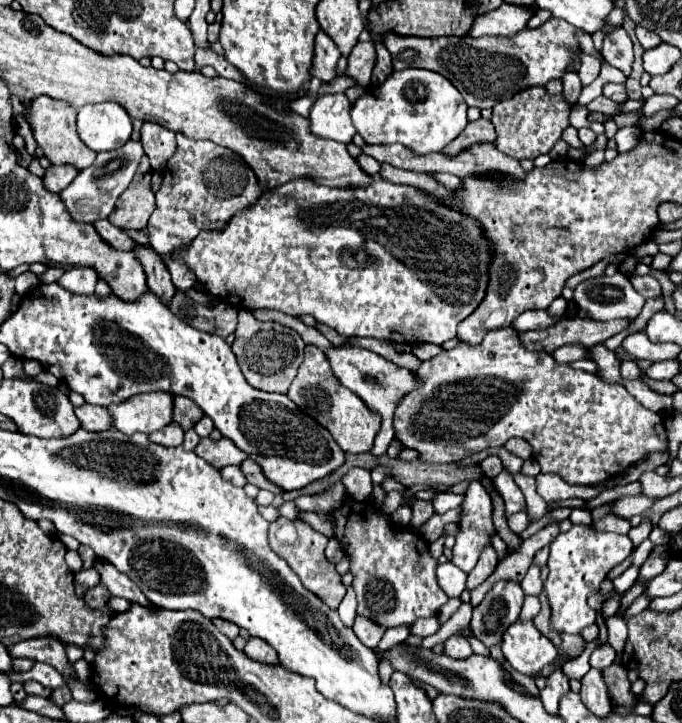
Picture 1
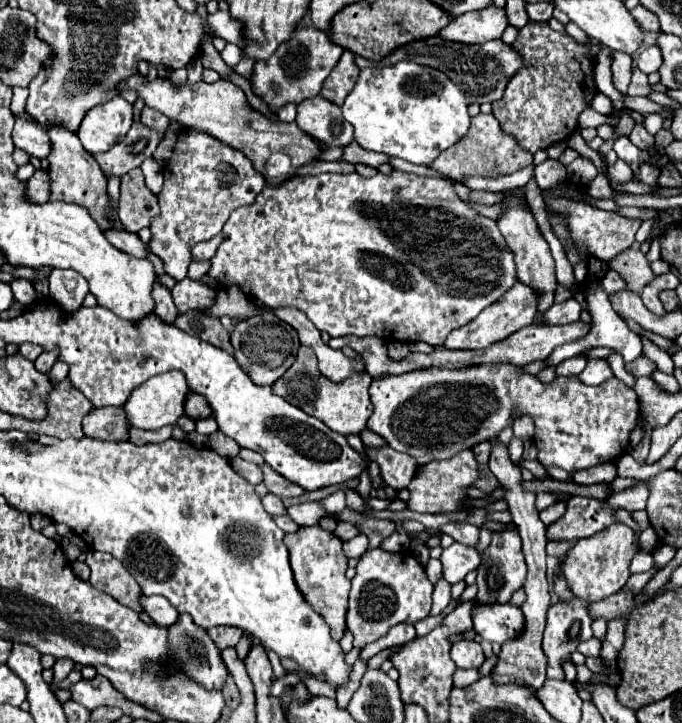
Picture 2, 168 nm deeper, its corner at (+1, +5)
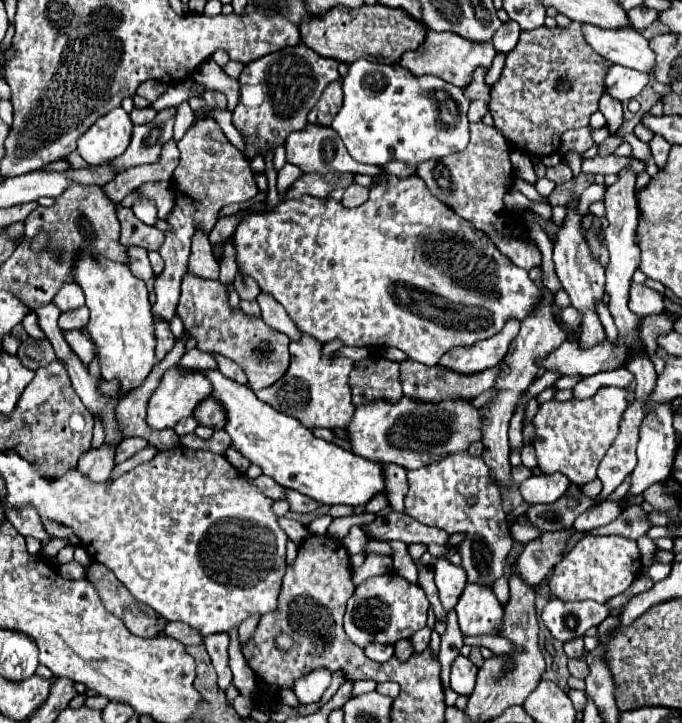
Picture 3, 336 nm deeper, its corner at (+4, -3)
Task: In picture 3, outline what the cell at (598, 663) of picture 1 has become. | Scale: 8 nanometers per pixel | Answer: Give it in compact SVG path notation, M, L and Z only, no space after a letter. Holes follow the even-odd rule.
M577 637L577 641L567 641L565 653L569 659L579 659L583 655L583 637Z

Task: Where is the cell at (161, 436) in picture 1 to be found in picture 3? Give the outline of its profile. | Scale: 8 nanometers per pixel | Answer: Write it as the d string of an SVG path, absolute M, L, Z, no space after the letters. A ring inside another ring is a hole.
M129 437L129 439L123 439L121 445L117 447L117 457L115 457L115 463L123 463L127 461L129 457L133 457L137 451L145 449L149 443L141 437Z

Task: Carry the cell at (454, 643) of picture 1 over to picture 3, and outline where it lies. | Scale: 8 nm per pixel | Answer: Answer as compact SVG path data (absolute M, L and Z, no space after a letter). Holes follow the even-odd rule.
M457 657L451 665L451 689L457 695L471 695L477 679L477 667L467 657Z

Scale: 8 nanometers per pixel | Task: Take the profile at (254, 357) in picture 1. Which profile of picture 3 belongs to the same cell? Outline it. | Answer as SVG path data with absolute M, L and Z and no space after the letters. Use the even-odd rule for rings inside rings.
M187 273L181 279L177 317L183 321L185 333L197 341L199 351L217 353L235 361L247 373L253 391L273 385L289 367L289 337L273 331L261 317L245 315L241 309L233 311L227 301L227 289L219 280L201 279Z

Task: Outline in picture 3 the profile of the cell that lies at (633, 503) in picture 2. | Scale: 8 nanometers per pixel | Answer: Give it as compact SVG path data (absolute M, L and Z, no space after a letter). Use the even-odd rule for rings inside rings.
M601 501L601 503L595 503L593 507L589 507L583 515L579 515L573 523L573 529L575 531L593 531L601 525L607 525L611 523L613 519L617 519L621 515L621 507L617 503L611 503L611 501Z

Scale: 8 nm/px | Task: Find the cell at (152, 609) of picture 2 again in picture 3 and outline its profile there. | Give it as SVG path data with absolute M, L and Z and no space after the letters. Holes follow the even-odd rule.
M181 621L175 623L167 623L165 633L177 641L181 641L183 645L201 645L203 643L203 635L197 633L197 629L193 629L191 625L185 625Z

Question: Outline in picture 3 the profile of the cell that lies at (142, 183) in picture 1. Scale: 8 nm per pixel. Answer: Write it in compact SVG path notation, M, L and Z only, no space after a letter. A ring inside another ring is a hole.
M117 205L117 217L121 223L121 245L125 247L143 247L147 251L159 251L165 241L165 233L157 227L149 227L133 217L129 207Z

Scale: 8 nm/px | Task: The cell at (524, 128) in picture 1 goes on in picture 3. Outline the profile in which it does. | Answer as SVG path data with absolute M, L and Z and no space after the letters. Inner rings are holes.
M569 23L567 27L557 25L553 29L547 29L543 25L533 31L523 31L517 47L507 53L501 79L491 90L488 108L493 115L495 127L509 139L509 143L517 145L521 151L525 151L531 157L557 153L561 135L567 129L579 129L589 125L589 117L599 107L599 99L603 93L603 77L609 65L611 65L609 61L605 61L597 51L589 47L579 23Z

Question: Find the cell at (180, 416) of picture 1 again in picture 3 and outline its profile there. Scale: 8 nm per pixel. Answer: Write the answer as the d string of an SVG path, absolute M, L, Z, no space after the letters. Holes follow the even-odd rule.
M213 397L199 403L193 417L201 425L207 425L207 427L213 427L213 429L223 429L225 427L225 413L221 413L221 405L217 405L217 401L213 401Z

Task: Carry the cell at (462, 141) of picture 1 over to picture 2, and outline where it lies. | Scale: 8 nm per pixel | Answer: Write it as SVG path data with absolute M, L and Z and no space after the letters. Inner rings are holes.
M480 113L480 115L472 117L472 125L470 125L468 133L460 141L456 141L456 145L452 145L452 149L444 149L444 153L440 153L440 157L434 159L432 169L440 171L442 175L448 175L456 181L462 181L462 177L466 177L466 175L474 175L474 177L510 175L528 165L532 165L532 153L528 153L520 145L516 145L514 137L510 137L508 133L504 133L500 129L500 123L494 115Z

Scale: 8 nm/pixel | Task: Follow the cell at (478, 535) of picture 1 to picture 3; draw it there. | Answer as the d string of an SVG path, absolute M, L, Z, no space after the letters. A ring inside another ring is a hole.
M439 557L435 561L435 585L439 589L441 605L447 613L455 609L465 583L467 583L467 575L461 567L451 565L445 557Z

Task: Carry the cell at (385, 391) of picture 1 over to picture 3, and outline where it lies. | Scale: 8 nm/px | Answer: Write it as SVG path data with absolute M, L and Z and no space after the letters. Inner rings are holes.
M259 293L255 301L257 301L259 307L261 307L261 317L263 317L263 321L265 321L271 329L285 333L285 335L291 337L291 339L299 339L299 337L301 337L297 325L295 325L295 323L291 321L291 317L285 313L285 309L283 309L281 303L277 303L273 297L269 297L269 295L265 295L265 293Z

